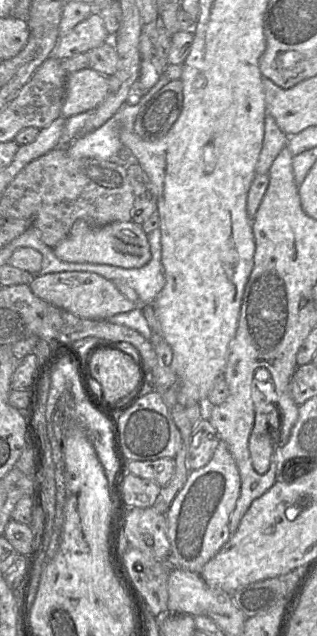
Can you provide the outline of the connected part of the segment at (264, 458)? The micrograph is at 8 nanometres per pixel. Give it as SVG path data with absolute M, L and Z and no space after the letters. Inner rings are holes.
M256 413L254 426L249 438L249 450L254 469L259 474L266 473L271 464L273 438L270 424L262 413Z

